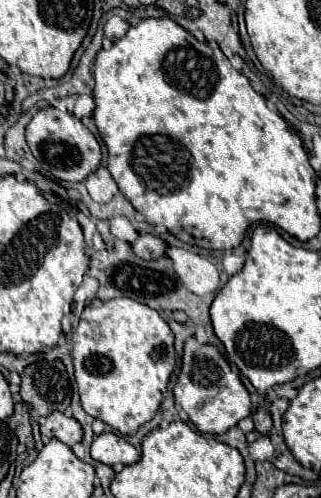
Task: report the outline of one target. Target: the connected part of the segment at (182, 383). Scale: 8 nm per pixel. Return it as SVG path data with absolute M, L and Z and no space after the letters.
M189 339L185 343L183 367L177 385L173 389L173 395L175 403L189 415L191 423L201 433L211 433L211 435L229 431L233 425L239 423L239 419L249 417L253 411L251 395L239 381L239 377L231 371L227 359L223 359L213 345L199 345L195 339Z

